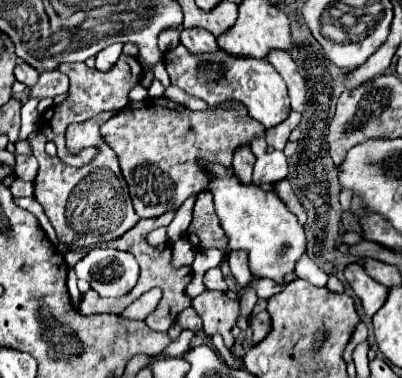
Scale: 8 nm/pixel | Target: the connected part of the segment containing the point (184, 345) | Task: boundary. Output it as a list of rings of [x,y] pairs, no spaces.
[[[186,329],[183,330],[179,337],[172,341],[162,353],[169,357],[177,357],[182,355],[183,352],[186,352],[189,349],[189,344],[194,336],[194,332]]]

